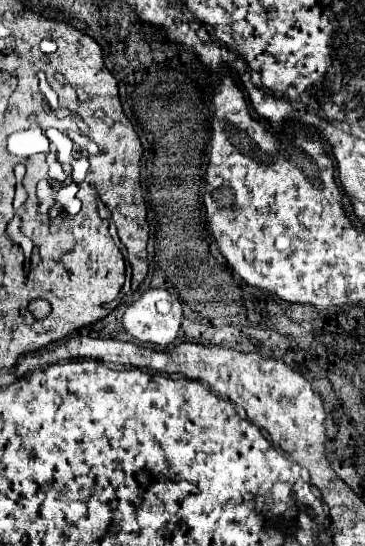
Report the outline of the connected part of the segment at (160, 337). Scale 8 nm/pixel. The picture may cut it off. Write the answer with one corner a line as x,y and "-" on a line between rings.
148,289
124,313
124,329
142,343
170,345
182,325
182,305
166,289

